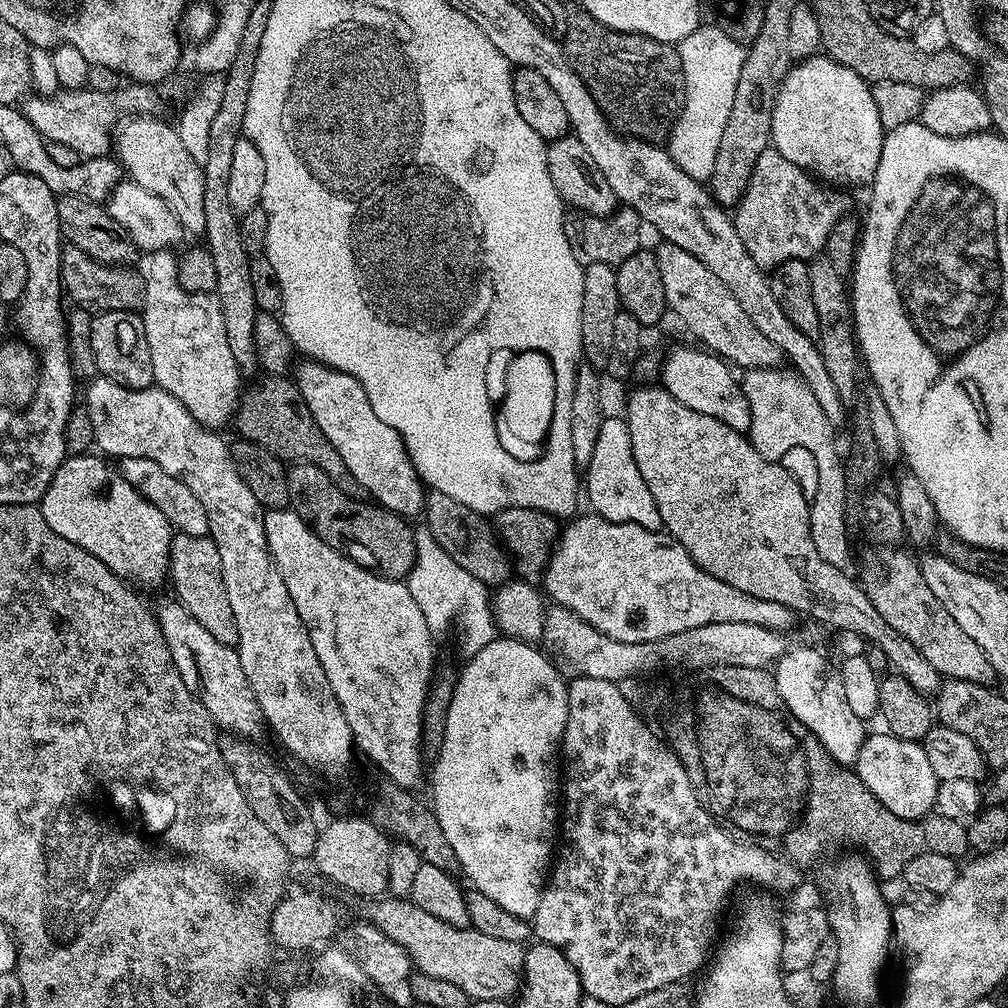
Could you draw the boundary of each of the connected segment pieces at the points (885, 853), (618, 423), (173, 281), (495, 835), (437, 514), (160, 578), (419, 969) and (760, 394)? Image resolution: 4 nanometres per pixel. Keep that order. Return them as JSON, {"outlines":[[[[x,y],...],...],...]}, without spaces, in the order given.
{"outlines":[[[[825,750],[822,757],[813,764],[804,811],[793,827],[782,835],[781,849],[787,859],[799,867],[806,868],[806,865],[814,863],[821,856],[822,848],[832,848],[846,843],[860,846],[865,850],[875,875],[882,880],[894,877],[897,879],[903,875],[906,862],[918,854],[936,853],[960,858],[960,855],[969,851],[968,829],[963,821],[946,818],[937,812],[928,813],[916,820],[899,818],[877,801],[851,767],[840,765]]],[[[605,415],[602,430],[598,432],[598,443],[594,446],[594,458],[590,458],[586,472],[586,492],[588,488],[593,513],[614,523],[637,523],[654,532],[663,529],[662,514],[658,514],[654,494],[650,494],[650,486],[646,486],[642,473],[638,471],[638,462],[634,462],[628,421],[623,415]]],[[[167,248],[147,253],[148,269],[143,269],[142,272],[146,290],[142,315],[146,342],[150,346],[154,384],[155,387],[178,398],[178,402],[182,402],[182,406],[190,410],[192,417],[203,428],[224,430],[227,424],[229,427],[242,395],[242,387],[240,388],[242,373],[234,362],[234,354],[230,354],[230,342],[226,338],[226,322],[222,322],[219,303],[211,295],[194,294],[182,287],[176,277],[177,259],[177,253]]],[[[497,638],[491,640],[486,646],[482,646],[482,650],[471,653],[467,657],[468,660],[464,664],[464,669],[459,670],[458,675],[455,677],[455,688],[453,690],[453,700],[450,702],[448,713],[445,718],[444,736],[441,738],[441,746],[439,751],[435,753],[436,765],[431,765],[430,768],[430,780],[432,776],[432,800],[430,799],[430,807],[433,812],[436,813],[438,818],[438,826],[442,830],[442,834],[446,834],[446,842],[450,842],[450,847],[453,848],[454,854],[458,858],[460,863],[460,872],[463,875],[468,875],[468,880],[473,889],[482,894],[486,894],[486,898],[490,898],[490,902],[498,902],[498,906],[502,906],[502,910],[510,910],[510,914],[518,914],[518,918],[522,918],[526,921],[531,921],[532,917],[535,916],[538,910],[538,902],[540,901],[540,893],[544,891],[546,883],[546,877],[550,872],[550,865],[554,860],[554,849],[558,844],[558,772],[552,769],[552,759],[557,759],[558,749],[561,747],[564,731],[566,730],[566,718],[568,717],[568,684],[566,683],[565,677],[562,675],[559,667],[543,651],[538,652],[536,647],[531,646],[529,643],[514,640],[511,638]]],[[[429,491],[424,497],[423,520],[428,527],[425,528],[427,535],[434,537],[438,546],[442,546],[442,550],[446,550],[446,554],[450,554],[450,558],[462,566],[462,570],[474,574],[474,578],[478,578],[485,586],[499,586],[513,575],[513,565],[498,547],[489,521],[483,515],[470,514],[462,502],[454,502],[454,498],[446,498],[446,494],[441,492]]],[[[69,455],[58,466],[38,507],[54,534],[62,534],[66,542],[74,542],[94,554],[115,576],[133,585],[160,584],[168,580],[168,555],[174,535],[172,523],[154,502],[142,498],[142,494],[126,482],[119,467],[103,455]]],[[[376,898],[369,904],[367,923],[382,930],[386,938],[394,938],[406,950],[417,973],[451,982],[472,1000],[511,1001],[519,993],[524,978],[525,949],[521,945],[478,934],[470,926],[450,926],[450,922],[426,914],[408,898]]],[[[758,368],[743,377],[742,387],[746,402],[750,406],[750,426],[747,437],[754,450],[768,460],[776,460],[795,448],[805,448],[816,463],[816,493],[811,493],[808,517],[810,534],[818,554],[830,566],[847,569],[852,560],[852,548],[848,545],[850,535],[847,530],[847,500],[850,493],[845,480],[845,465],[842,456],[836,453],[837,429],[822,414],[818,398],[810,394],[810,386],[795,371]]]]}

